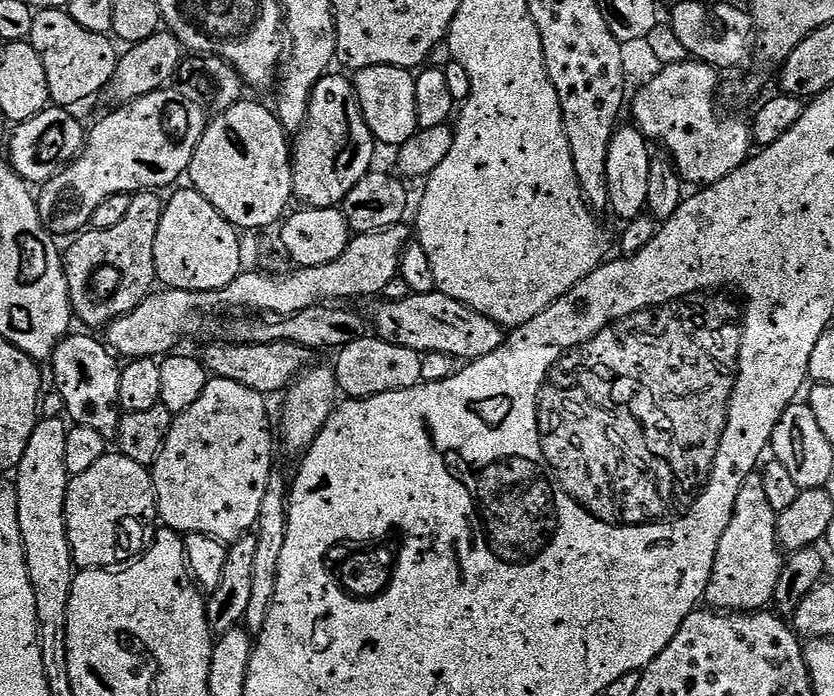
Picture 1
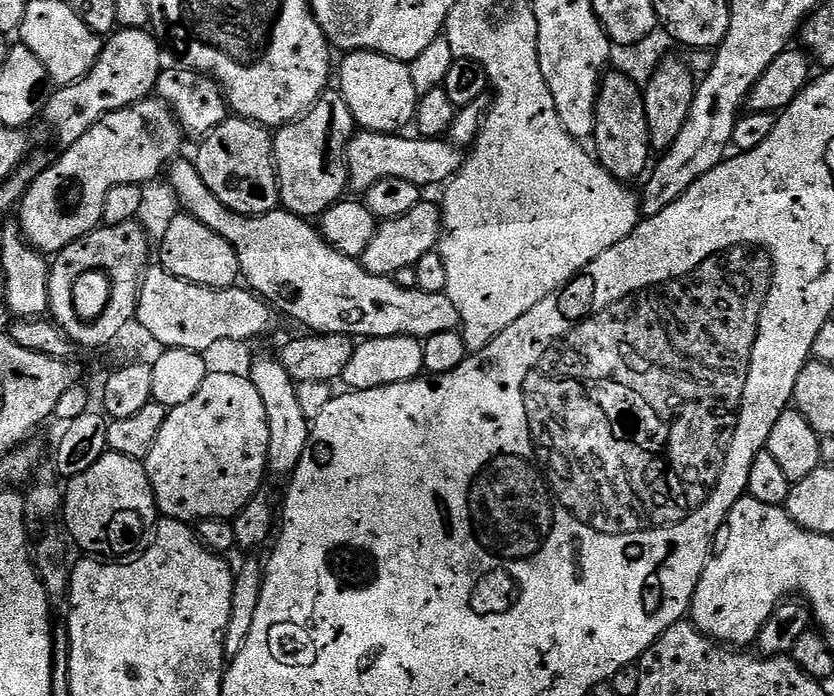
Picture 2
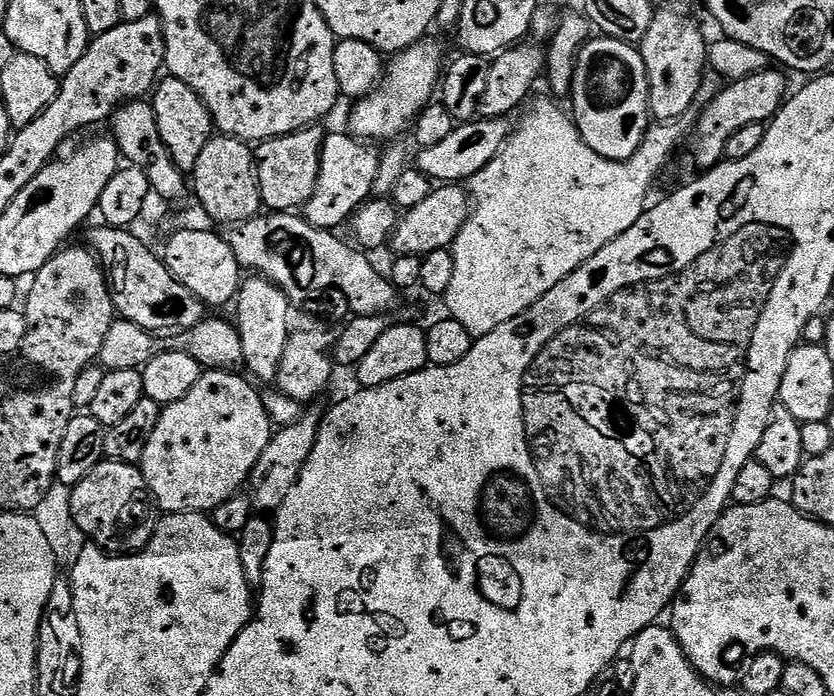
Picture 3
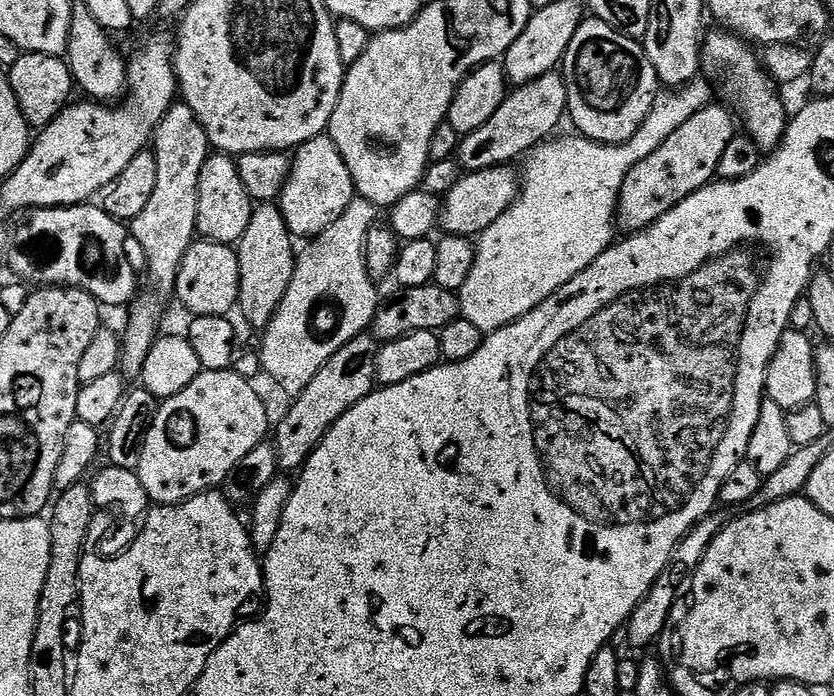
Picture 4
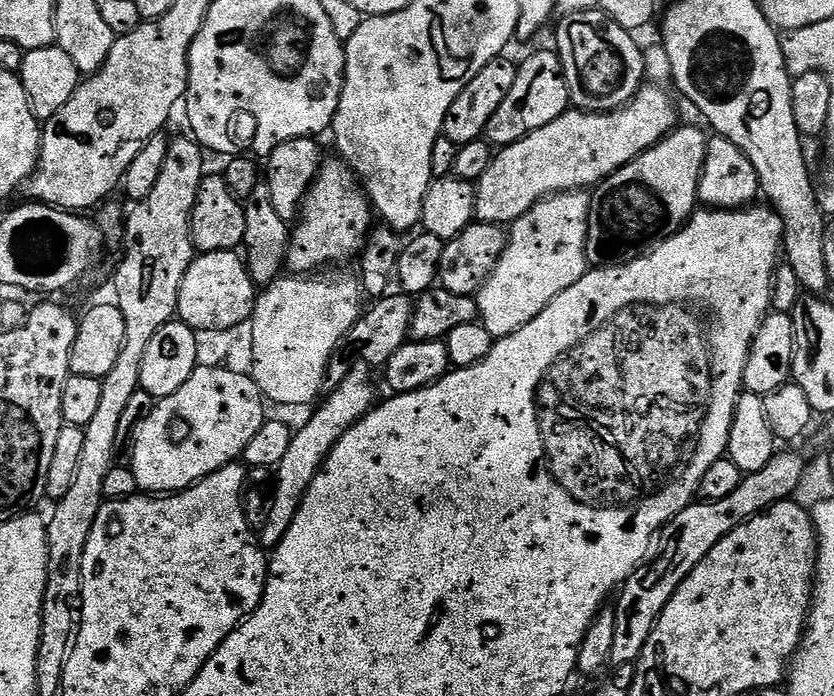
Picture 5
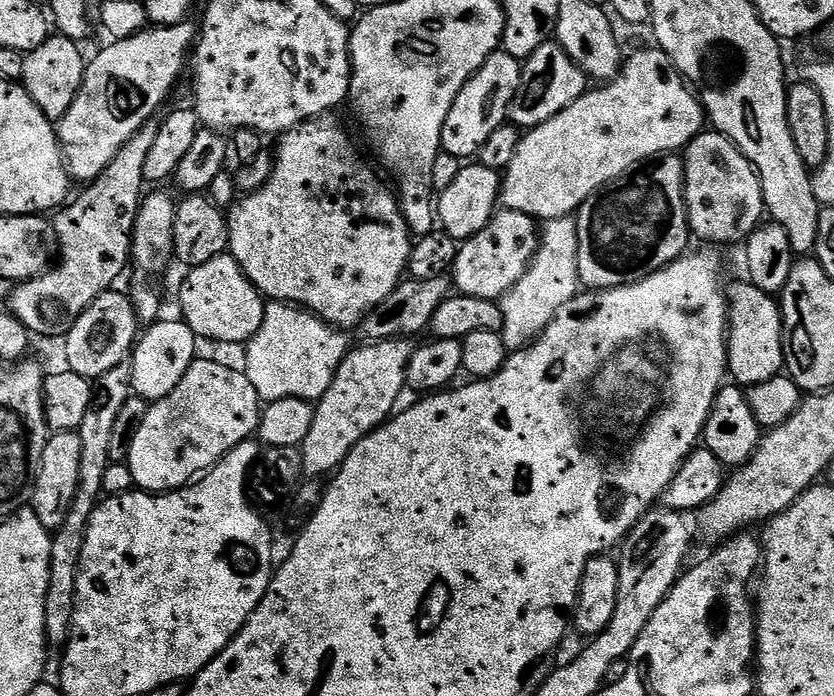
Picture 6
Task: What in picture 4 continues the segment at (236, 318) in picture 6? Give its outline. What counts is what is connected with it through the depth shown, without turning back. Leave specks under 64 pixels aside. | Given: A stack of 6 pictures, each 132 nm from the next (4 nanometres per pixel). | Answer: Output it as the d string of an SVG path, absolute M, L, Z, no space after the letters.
M197 239L190 246L186 258L182 258L182 266L178 270L176 279L175 299L180 299L180 304L193 317L197 316L222 316L227 317L240 302L240 257L237 249L230 244L219 244L213 240Z

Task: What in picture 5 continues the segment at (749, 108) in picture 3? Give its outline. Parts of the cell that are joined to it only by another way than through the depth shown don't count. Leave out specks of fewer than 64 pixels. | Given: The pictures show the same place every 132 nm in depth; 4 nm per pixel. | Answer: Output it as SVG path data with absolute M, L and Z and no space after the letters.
M677 126L654 147L647 148L641 156L622 166L613 176L598 185L591 193L588 206L586 254L589 265L629 264L631 260L651 252L663 240L670 239L688 223L698 208L702 166L706 162L709 139L709 133L704 133L700 128Z

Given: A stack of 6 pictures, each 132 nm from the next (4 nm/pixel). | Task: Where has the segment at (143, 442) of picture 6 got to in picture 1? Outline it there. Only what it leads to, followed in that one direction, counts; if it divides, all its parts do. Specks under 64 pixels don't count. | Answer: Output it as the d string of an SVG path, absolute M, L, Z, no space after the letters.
M212 378L206 390L202 390L202 398L173 419L162 454L158 454L150 469L156 491L156 511L167 527L181 534L206 534L224 541L225 545L242 539L255 529L258 510L262 510L262 497L274 471L274 424L268 421L268 403L260 393L238 386L238 382Z

